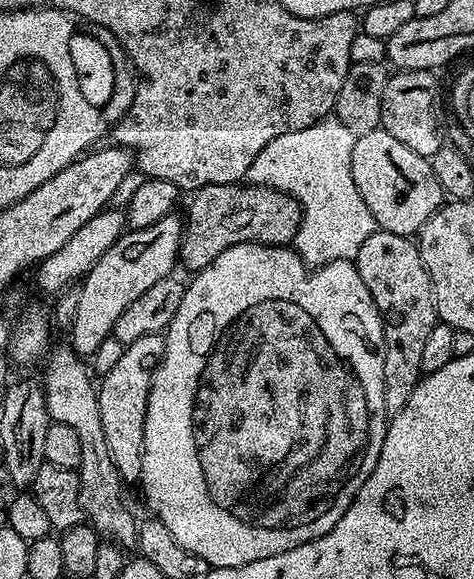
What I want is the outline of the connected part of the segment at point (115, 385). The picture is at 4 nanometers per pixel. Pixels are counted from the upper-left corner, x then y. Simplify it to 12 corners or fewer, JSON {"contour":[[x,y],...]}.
{"contour":[[164,333],[128,343],[97,386],[122,483],[143,468],[143,428]]}

